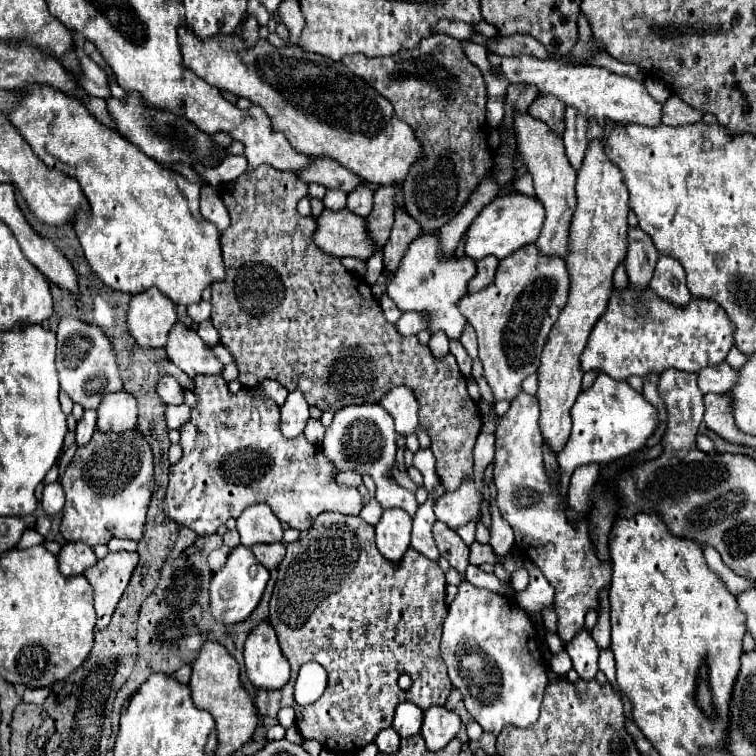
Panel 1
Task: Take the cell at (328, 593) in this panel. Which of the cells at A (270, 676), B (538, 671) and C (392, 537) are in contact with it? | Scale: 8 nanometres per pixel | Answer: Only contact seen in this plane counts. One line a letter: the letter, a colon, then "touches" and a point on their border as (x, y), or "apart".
A: touches (283, 657)
B: touches (440, 651)
C: touches (379, 549)

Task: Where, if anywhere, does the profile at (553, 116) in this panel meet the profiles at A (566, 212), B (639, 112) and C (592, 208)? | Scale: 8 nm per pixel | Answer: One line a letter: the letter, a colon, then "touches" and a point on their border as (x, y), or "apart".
A: touches (545, 123)
B: touches (554, 96)
C: apart

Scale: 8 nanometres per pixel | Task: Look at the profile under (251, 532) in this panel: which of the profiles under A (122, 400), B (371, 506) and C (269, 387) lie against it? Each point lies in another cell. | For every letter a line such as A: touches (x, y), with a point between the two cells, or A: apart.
A: apart
B: apart
C: apart

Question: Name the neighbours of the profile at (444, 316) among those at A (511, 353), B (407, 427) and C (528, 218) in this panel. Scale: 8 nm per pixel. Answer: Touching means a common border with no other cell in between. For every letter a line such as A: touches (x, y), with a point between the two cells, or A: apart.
A: touches (461, 310)
B: apart
C: touches (470, 257)

